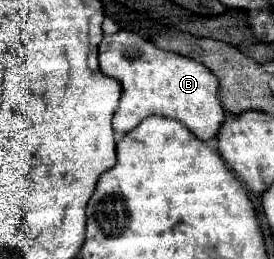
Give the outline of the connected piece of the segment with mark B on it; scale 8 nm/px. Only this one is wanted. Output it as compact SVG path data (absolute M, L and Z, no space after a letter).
M121 30L113 36L103 36L99 44L99 68L105 76L113 76L123 84L123 94L113 114L115 132L127 134L143 118L157 114L179 120L199 140L209 140L225 120L225 110L217 96L219 82L209 68L193 58L161 50L133 32Z

